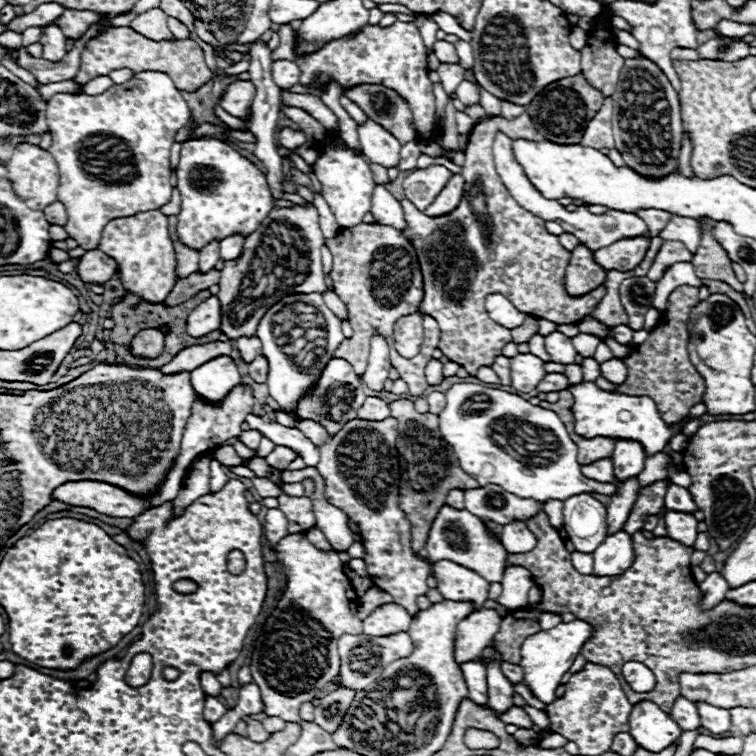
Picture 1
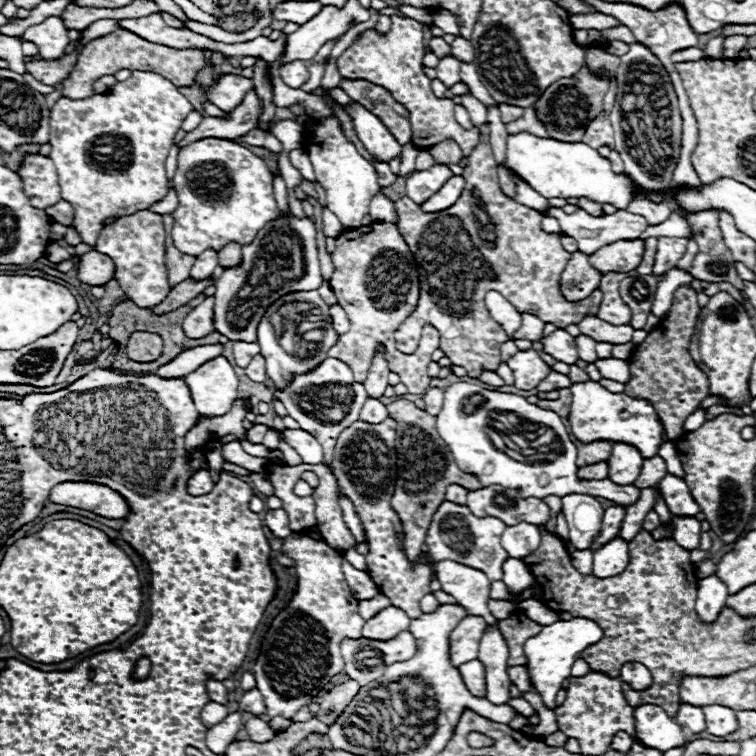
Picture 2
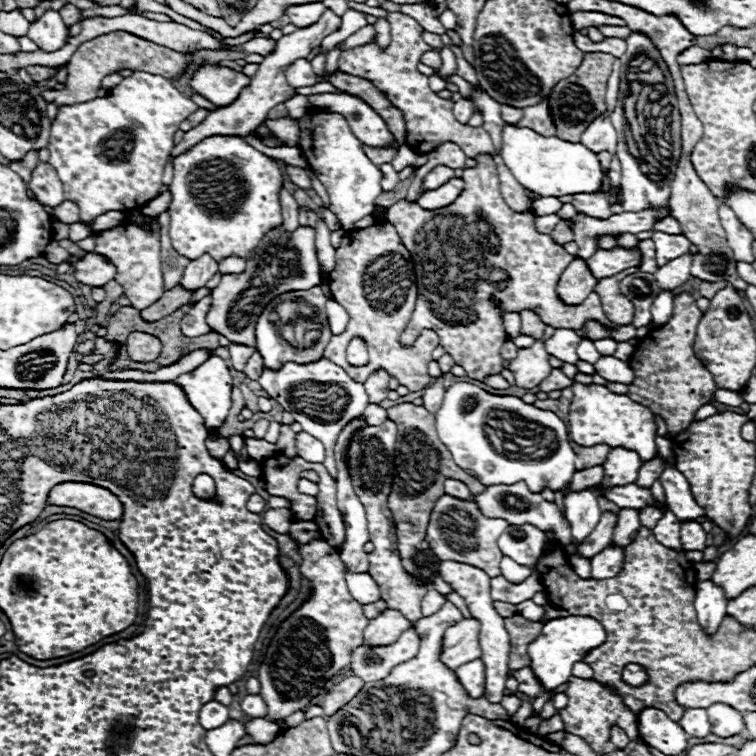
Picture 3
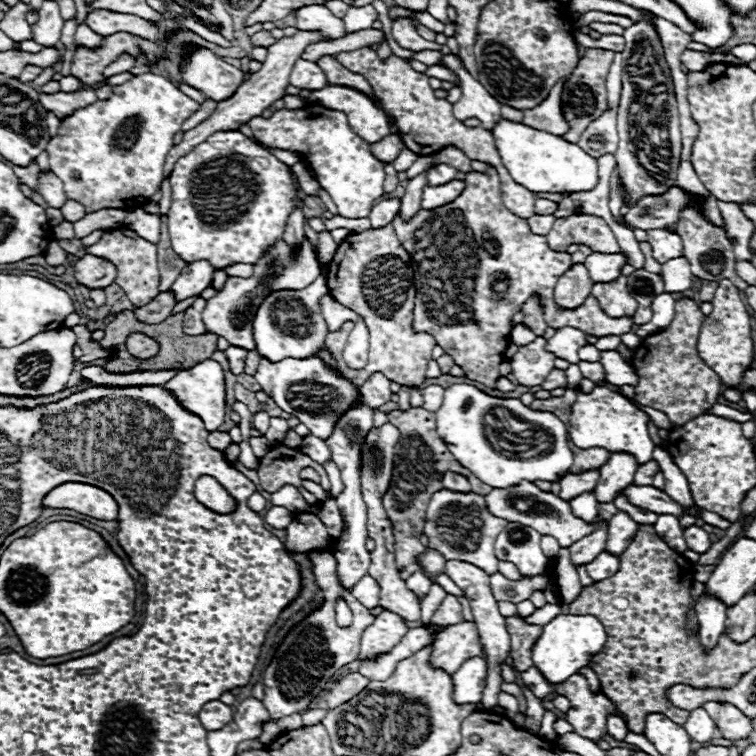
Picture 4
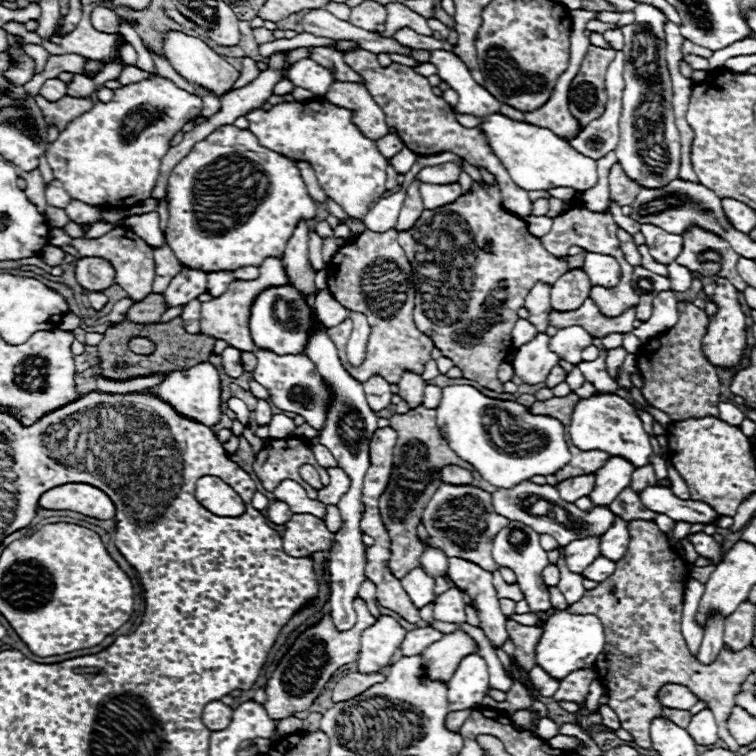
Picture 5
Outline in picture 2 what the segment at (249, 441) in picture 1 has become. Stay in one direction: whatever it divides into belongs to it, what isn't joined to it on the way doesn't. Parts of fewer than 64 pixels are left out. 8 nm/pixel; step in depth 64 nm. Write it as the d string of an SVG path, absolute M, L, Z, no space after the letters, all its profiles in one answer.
M254 424L254 426L246 432L246 438L248 438L250 442L254 442L254 444L260 444L262 438L264 438L264 434L266 434L266 430L268 430L266 424Z

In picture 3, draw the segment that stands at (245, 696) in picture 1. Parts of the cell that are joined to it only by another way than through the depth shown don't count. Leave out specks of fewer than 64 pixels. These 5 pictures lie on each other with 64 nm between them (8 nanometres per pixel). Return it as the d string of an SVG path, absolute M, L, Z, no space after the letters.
M248 694L242 702L242 712L248 716L248 718L264 718L266 716L266 704L260 696L254 696L254 694Z

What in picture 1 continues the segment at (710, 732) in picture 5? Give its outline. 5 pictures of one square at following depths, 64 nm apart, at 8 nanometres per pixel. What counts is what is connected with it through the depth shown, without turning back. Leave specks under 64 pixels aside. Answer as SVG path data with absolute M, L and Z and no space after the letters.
M682 696L674 702L674 708L670 714L672 714L674 722L678 722L678 726L682 726L682 730L698 730L702 726L696 704Z

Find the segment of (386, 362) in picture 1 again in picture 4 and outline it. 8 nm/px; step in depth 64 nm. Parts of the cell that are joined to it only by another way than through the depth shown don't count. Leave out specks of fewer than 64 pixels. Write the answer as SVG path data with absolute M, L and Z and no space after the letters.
M380 372L372 374L360 386L360 390L362 390L362 396L366 398L368 406L372 406L372 408L380 408L382 404L390 402L390 396L392 396L392 392L390 392L390 380L384 374L380 374Z

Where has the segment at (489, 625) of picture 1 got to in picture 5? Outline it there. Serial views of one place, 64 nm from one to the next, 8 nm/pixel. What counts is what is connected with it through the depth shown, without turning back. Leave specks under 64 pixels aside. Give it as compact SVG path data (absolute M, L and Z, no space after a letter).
M456 630L454 634L444 634L438 642L430 644L420 656L422 656L422 666L424 674L430 680L440 680L448 682L458 666L458 662L466 656L476 652L474 640L462 632Z

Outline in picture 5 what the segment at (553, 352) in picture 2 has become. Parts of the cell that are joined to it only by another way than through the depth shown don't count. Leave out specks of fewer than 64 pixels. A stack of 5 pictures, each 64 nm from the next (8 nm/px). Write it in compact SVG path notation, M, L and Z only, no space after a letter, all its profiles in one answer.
M568 326L568 328L560 328L552 340L550 340L550 350L554 350L562 360L570 362L570 364L578 364L582 362L580 354L586 346L592 344L592 336L582 328L582 326Z

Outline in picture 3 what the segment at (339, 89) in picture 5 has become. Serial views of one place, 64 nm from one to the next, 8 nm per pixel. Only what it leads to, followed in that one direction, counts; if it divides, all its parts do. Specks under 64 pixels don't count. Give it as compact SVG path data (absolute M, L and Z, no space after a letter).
M326 92L326 94L312 94L308 96L312 106L320 106L324 110L338 110L346 114L350 130L362 138L366 146L384 146L392 142L392 132L388 130L384 118L374 112L362 98L354 98L346 92Z

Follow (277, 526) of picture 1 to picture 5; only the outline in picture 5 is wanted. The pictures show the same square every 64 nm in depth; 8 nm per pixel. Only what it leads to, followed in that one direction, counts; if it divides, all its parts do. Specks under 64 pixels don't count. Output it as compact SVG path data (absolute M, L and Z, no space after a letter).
M274 500L274 502L270 502L270 506L266 510L266 516L274 524L286 524L292 518L292 510L290 510L290 506L286 502Z

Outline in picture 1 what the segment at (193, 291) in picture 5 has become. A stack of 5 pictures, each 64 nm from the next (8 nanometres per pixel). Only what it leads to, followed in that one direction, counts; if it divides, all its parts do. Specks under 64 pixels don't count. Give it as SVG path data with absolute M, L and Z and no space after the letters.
M210 242L206 248L200 250L200 262L198 262L198 272L206 272L212 270L216 266L216 262L220 260L220 244L218 242Z

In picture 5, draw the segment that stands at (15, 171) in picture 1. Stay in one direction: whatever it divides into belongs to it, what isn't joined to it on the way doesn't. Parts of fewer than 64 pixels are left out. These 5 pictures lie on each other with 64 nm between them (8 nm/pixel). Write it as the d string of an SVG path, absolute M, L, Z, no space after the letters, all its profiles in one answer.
M52 180L46 188L44 188L44 196L46 196L46 202L48 206L54 206L54 208L66 208L70 204L70 196L66 194L66 190L62 188L62 182L58 180Z

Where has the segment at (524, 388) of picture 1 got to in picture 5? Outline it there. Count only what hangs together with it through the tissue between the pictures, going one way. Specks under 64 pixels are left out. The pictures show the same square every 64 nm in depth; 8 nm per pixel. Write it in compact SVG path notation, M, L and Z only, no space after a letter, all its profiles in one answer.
M540 332L516 350L512 366L514 374L520 376L526 384L540 384L558 362L558 354L550 350L550 336Z

